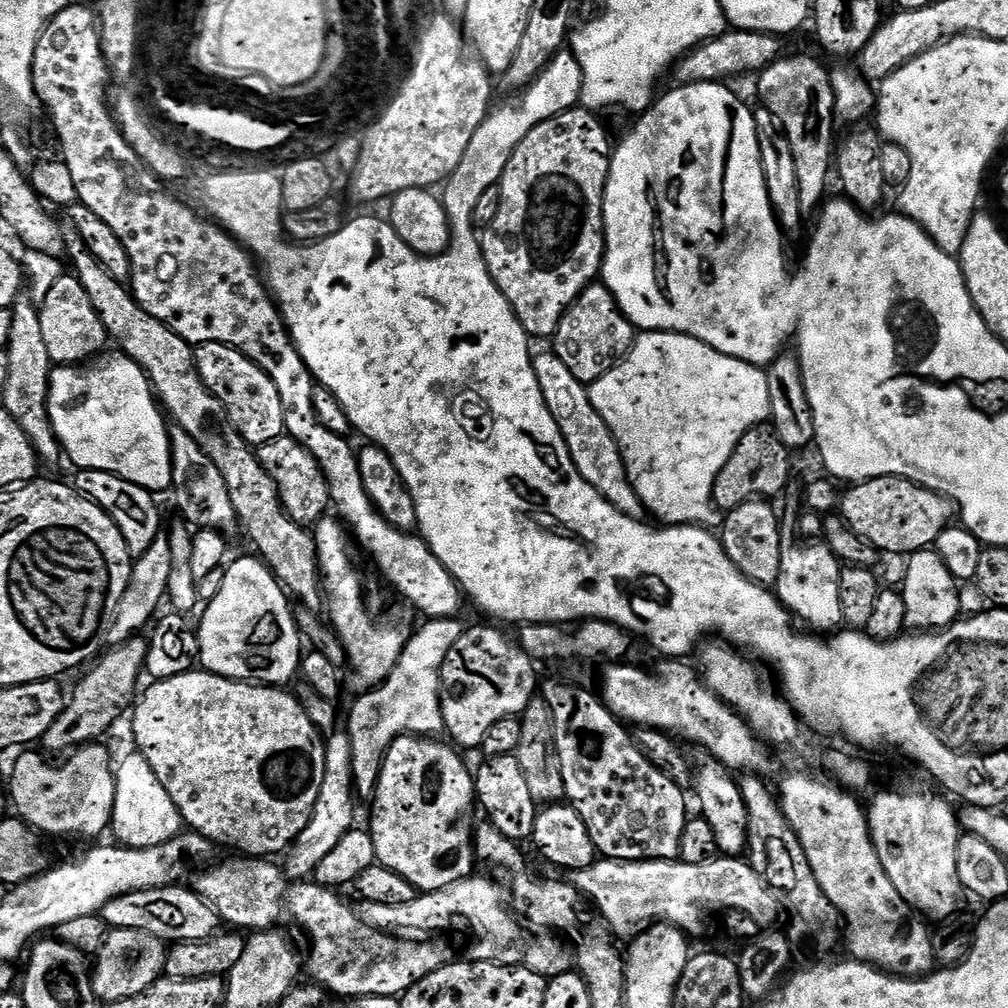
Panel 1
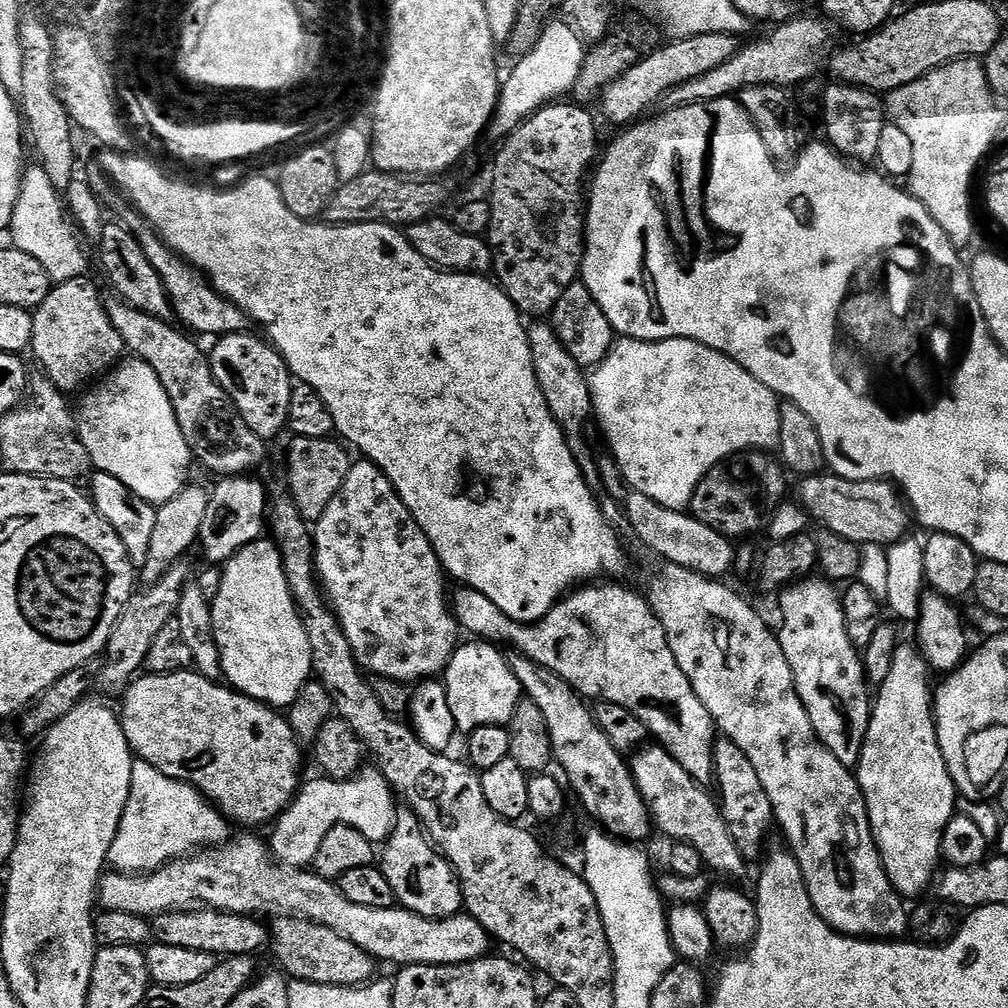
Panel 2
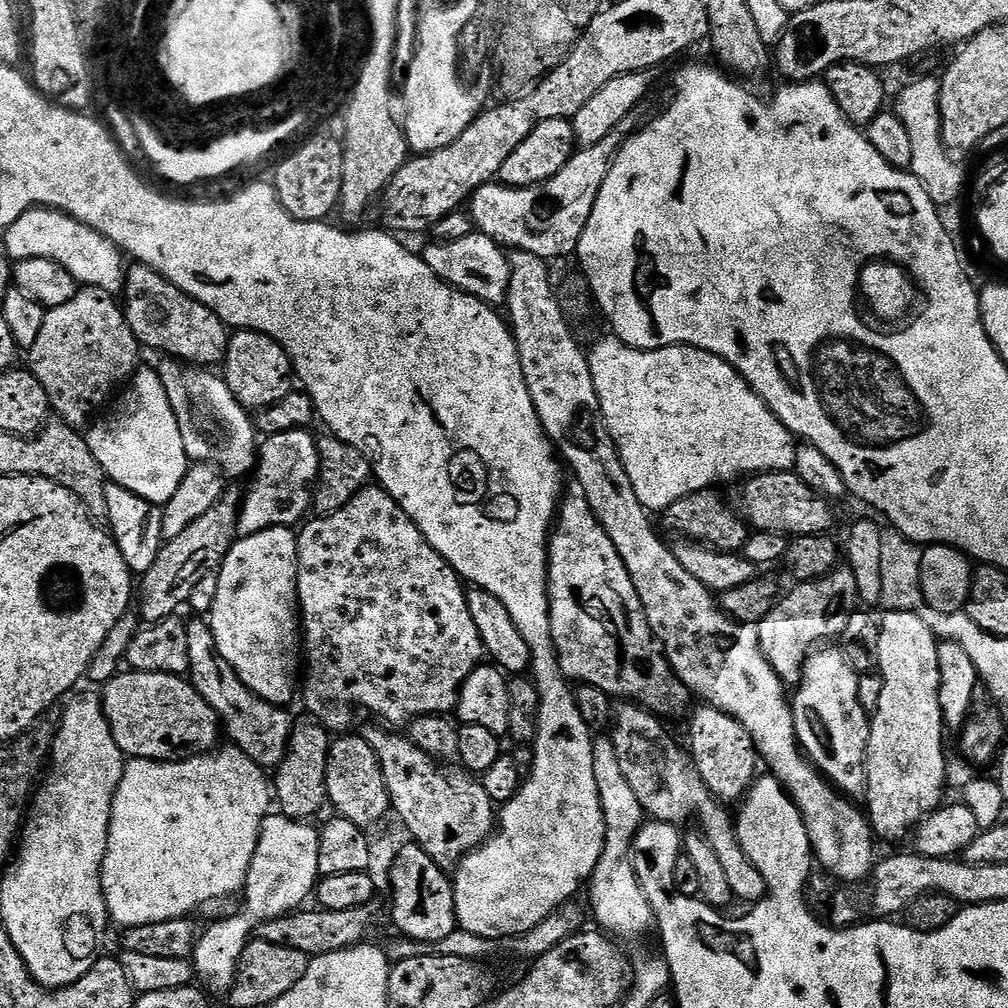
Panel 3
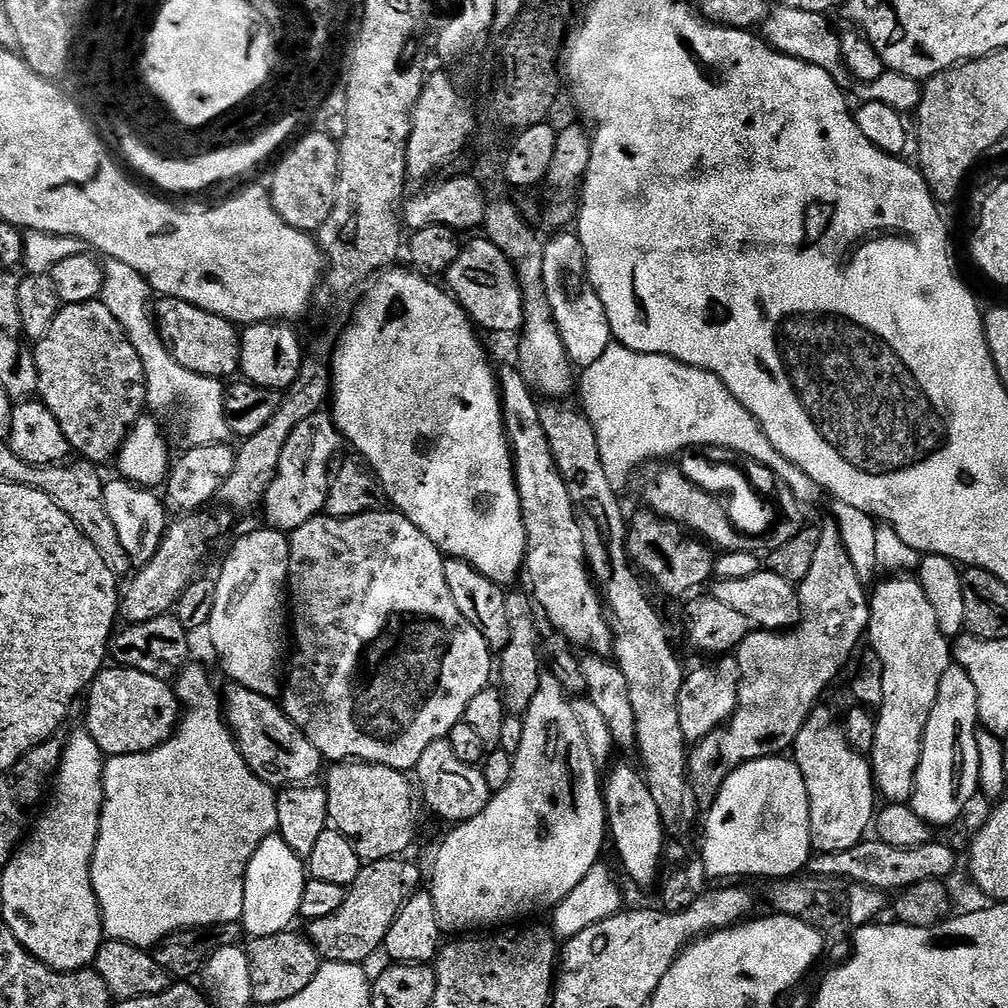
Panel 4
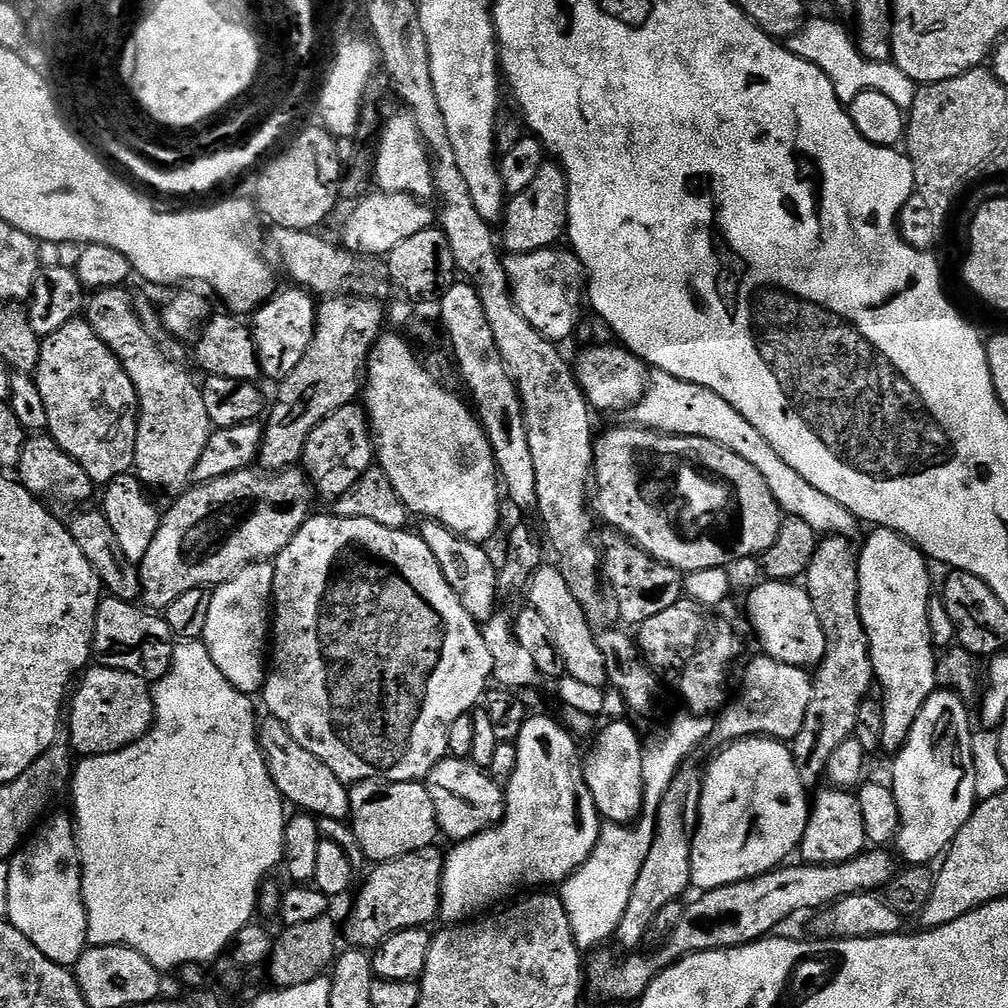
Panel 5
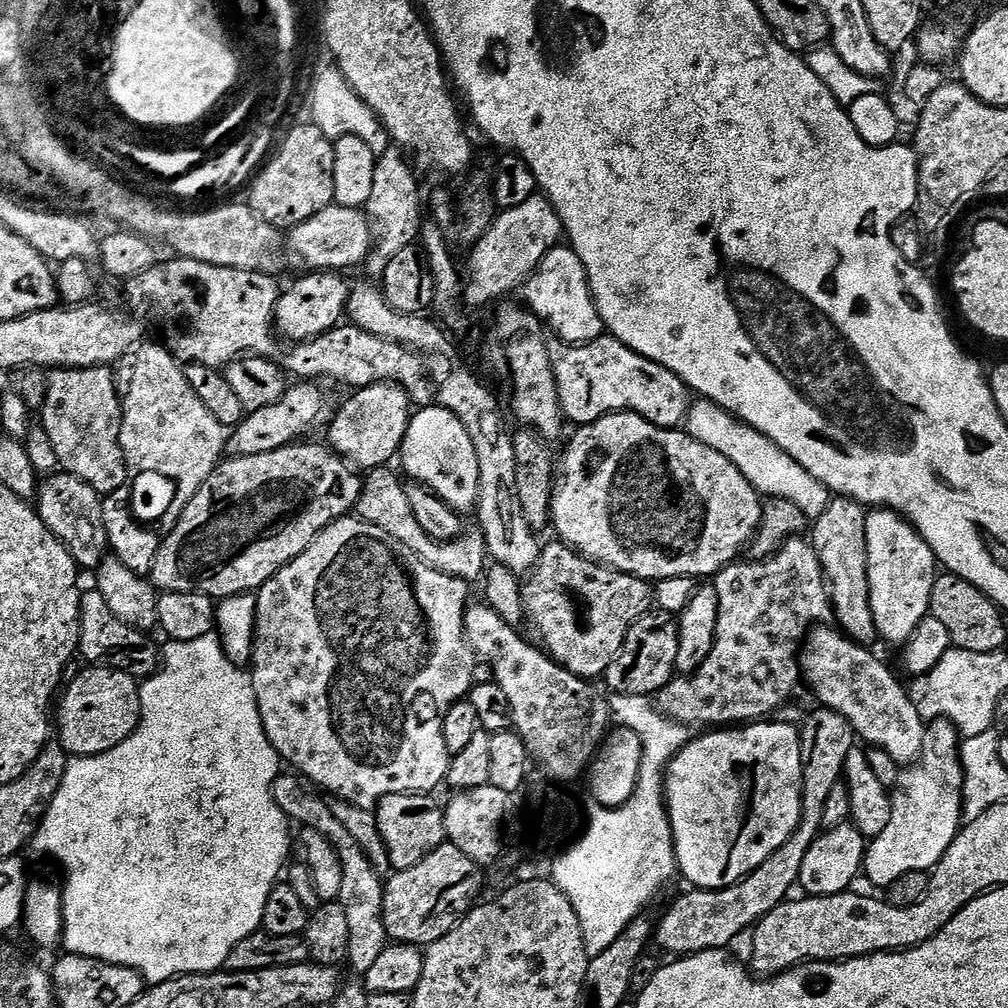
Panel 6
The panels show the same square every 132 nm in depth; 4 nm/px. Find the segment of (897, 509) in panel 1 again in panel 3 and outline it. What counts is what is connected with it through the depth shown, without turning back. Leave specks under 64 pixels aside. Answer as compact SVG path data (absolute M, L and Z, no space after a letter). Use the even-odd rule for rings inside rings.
M795 471L761 472L753 475L740 492L741 517L757 532L783 532L789 537L822 536L832 524L832 508L825 497L820 496L798 478Z

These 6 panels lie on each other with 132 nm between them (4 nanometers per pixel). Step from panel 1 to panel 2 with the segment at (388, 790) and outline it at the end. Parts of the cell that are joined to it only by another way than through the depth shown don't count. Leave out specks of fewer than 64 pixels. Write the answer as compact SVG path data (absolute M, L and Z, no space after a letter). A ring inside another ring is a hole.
M404 806L399 809L393 832L382 844L378 866L386 874L386 882L390 882L390 890L395 894L399 907L431 920L461 915L464 895L460 892L456 871L428 839L423 824L411 808Z

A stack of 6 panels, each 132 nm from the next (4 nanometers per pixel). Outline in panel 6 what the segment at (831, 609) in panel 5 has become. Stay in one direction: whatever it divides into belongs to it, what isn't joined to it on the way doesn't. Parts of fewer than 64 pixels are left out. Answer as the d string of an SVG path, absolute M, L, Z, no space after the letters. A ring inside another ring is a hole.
M833 495L826 510L818 514L810 524L810 542L818 554L818 562L828 583L828 597L832 600L834 624L855 644L872 646L878 637L874 626L874 614L870 610L870 580L868 578L868 543L866 542L865 505L848 496ZM816 706L807 713L803 723L798 728L800 734L800 749L802 750L802 815L799 817L799 824L793 829L788 841L778 850L774 850L774 854L770 854L770 858L766 858L766 862L762 862L762 866L758 866L750 874L740 877L739 880L733 880L725 883L723 886L708 886L705 892L688 892L685 896L680 896L668 909L664 912L660 924L654 928L654 944L657 944L664 952L669 952L669 957L683 958L693 956L696 952L711 952L713 950L724 950L729 946L735 936L740 936L749 931L762 917L774 910L779 904L789 899L791 888L797 887L800 879L800 871L802 870L802 858L806 858L806 850L810 850L810 846L816 841L818 833L821 831L820 815L823 812L823 806L826 804L826 798L830 798L830 790L834 790L834 786L841 783L844 763L848 760L848 755L854 751L854 745L857 743L858 737L853 732L850 722L846 722L846 718L842 718L842 714L838 714L834 710L823 706Z

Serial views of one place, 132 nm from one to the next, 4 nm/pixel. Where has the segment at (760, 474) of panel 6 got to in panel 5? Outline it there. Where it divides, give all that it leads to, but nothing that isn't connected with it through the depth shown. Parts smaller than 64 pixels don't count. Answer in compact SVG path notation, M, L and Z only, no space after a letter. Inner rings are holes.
M653 371L644 397L631 409L630 416L642 428L653 428L656 432L667 432L670 436L706 438L710 442L718 442L718 446L726 446L726 450L734 450L738 458L746 458L746 462L750 462L750 466L754 466L754 470L766 478L770 494L774 494L778 506L788 516L810 522L818 534L855 537L858 521L850 514L850 510L846 510L842 502L826 498L822 490L814 490L814 486L810 486L806 478L798 474L798 470L790 470L790 466L778 458L774 446L770 446L770 442L766 442L766 438L762 438L762 434L758 434L758 430L754 430L754 426L750 426L750 422L746 422L746 418L742 418L742 414L738 414L730 402L726 402L726 398L714 394L714 390L679 380L665 372Z

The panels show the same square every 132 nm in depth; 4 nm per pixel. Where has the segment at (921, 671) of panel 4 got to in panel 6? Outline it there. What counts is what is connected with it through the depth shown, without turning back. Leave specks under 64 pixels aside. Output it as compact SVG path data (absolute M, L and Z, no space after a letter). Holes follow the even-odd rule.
M872 510L866 518L866 542L868 543L868 578L870 580L870 610L874 614L877 637L888 644L902 646L914 634L918 622L929 615L932 587L938 575L936 555L917 533L915 528L896 512Z

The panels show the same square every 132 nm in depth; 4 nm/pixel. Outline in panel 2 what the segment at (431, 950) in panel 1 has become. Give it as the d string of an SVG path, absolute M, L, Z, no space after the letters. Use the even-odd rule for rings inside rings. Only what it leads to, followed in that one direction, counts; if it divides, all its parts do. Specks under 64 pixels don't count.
M277 915L273 920L276 921L270 924L270 952L276 955L279 967L293 981L354 988L369 983L377 975L378 964L374 957L354 946L354 942L346 942L346 938L334 934L334 930L326 930L326 926L301 920L298 916Z

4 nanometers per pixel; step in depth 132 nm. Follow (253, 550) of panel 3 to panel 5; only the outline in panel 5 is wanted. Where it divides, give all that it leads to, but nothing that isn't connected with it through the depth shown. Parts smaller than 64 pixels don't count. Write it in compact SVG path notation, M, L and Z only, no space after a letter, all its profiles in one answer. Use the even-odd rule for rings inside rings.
M272 562L248 564L226 583L219 585L210 598L210 614L206 617L206 630L202 642L214 658L214 666L238 690L256 694L266 679L266 653L270 648L270 617L274 612L272 591L276 565Z

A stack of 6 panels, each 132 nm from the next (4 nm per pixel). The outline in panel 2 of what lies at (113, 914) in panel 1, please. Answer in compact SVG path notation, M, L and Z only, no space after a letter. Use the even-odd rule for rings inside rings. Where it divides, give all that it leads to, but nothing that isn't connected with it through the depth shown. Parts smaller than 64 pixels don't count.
M214 908L199 910L177 910L161 912L151 921L152 935L166 946L178 946L195 952L209 952L217 958L230 956L257 955L259 948L267 949L270 944L270 932L263 919L249 914L239 916L237 912L217 912Z

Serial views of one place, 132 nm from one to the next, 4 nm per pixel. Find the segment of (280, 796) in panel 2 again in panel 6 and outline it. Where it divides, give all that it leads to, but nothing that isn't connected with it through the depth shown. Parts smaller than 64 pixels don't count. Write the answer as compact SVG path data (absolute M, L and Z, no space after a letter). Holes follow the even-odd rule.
M88 666L72 680L68 689L63 689L60 700L60 736L58 743L69 757L97 756L130 738L130 734L140 725L140 684L137 677L119 672L113 668Z

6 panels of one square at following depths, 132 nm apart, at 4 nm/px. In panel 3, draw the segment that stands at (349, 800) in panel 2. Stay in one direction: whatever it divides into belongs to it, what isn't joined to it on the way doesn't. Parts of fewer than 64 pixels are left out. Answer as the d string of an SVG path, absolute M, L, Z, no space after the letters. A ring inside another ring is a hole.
M269 814L264 817L260 827L258 846L255 847L254 858L248 867L247 882L242 890L246 896L246 905L242 910L233 911L231 916L215 919L206 932L197 937L196 948L193 952L193 969L199 983L211 994L227 995L236 982L237 970L240 967L241 956L245 946L261 924L276 917L285 916L297 911L307 897L313 895L320 880L320 867L318 866L318 851L320 847L319 829L307 821L296 821L288 816Z

